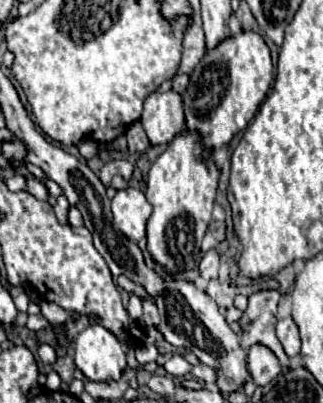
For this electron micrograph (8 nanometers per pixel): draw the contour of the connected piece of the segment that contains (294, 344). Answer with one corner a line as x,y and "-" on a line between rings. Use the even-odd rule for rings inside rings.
290,316
280,318
276,324
276,336
284,346
284,352
294,358
300,354
300,334
298,334
298,326
294,324
294,320

